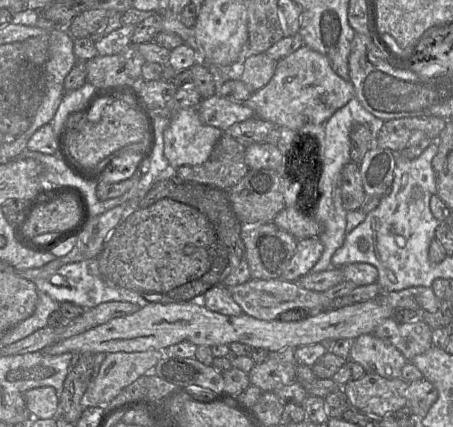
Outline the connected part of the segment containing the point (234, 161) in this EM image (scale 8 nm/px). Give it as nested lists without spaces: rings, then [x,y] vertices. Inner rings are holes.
[[[223,133],[209,158],[196,166],[182,165],[172,169],[180,181],[192,181],[210,185],[225,193],[236,185],[248,172],[245,146]]]

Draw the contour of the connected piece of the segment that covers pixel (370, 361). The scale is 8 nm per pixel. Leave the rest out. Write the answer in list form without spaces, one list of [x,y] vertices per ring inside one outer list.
[[[372,333],[352,341],[348,360],[360,364],[366,373],[375,373],[387,379],[400,378],[408,362],[394,345]]]

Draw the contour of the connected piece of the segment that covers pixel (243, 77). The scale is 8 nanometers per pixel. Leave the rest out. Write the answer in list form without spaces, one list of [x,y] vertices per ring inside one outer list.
[[[246,53],[240,66],[236,67],[235,77],[241,80],[252,92],[256,92],[272,79],[277,62],[265,53]]]

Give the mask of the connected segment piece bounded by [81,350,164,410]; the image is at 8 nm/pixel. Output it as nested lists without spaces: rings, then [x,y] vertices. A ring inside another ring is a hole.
[[[161,350],[107,353],[97,377],[81,399],[83,410],[109,404],[125,387],[152,372],[163,353]]]

